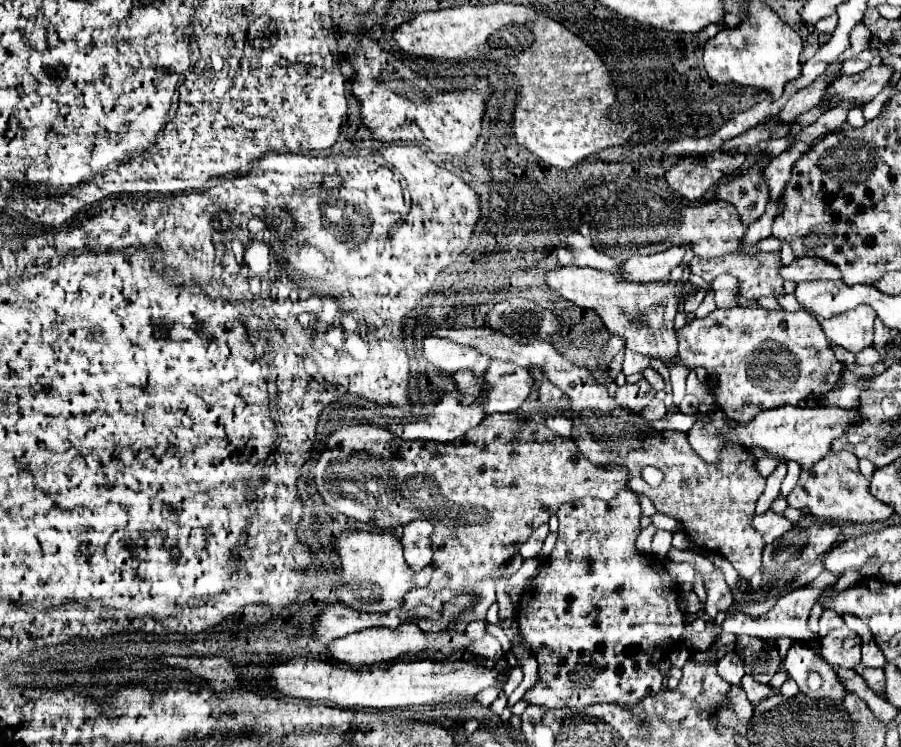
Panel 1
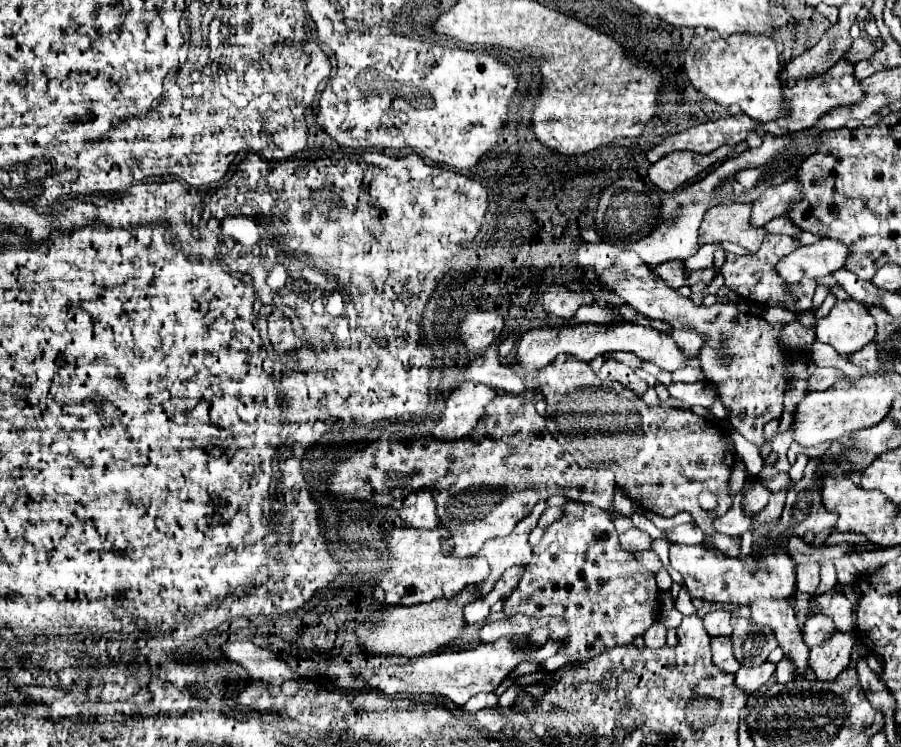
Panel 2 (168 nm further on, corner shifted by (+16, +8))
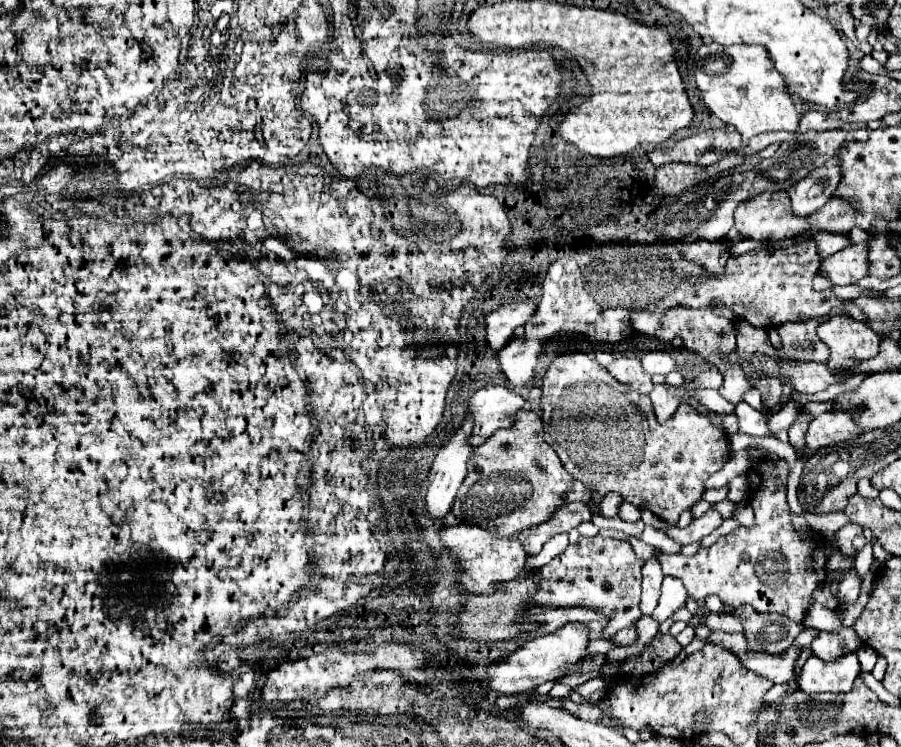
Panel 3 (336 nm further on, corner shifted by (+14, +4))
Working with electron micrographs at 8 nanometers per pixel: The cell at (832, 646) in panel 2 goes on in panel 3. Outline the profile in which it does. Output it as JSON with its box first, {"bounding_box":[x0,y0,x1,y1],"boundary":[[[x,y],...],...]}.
{"bounding_box":[798,654,860,694],"boundary":[[[848,654],[836,662],[824,662],[816,656],[810,656],[802,666],[798,688],[808,694],[832,692],[844,694],[852,690],[852,682],[860,674],[860,662],[854,654]]]}

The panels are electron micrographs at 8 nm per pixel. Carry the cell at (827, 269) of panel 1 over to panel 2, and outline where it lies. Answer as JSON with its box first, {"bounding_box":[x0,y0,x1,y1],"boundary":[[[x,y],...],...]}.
{"bounding_box":[776,238,848,284],"boundary":[[[822,238],[810,246],[800,246],[792,254],[784,256],[776,264],[776,272],[788,284],[796,284],[802,280],[802,276],[818,278],[844,268],[846,258],[848,258],[848,248],[844,244]]]}

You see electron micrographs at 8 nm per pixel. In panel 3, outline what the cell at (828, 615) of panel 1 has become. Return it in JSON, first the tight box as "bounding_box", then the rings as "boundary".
{"bounding_box":[838,568,860,604],"boundary":[[[850,568],[848,570],[848,574],[844,576],[844,580],[840,582],[840,586],[838,586],[838,600],[842,602],[842,604],[850,604],[850,602],[854,602],[856,598],[858,598],[858,594],[860,594],[860,576],[858,576],[858,570],[856,568]]]}

